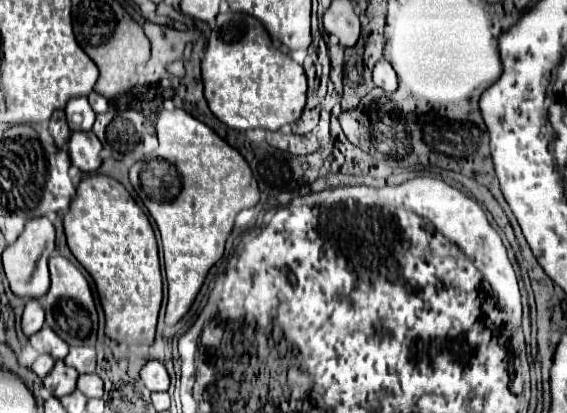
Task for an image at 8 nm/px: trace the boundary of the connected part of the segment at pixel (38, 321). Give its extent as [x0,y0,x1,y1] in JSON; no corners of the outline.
[22,299,44,337]

